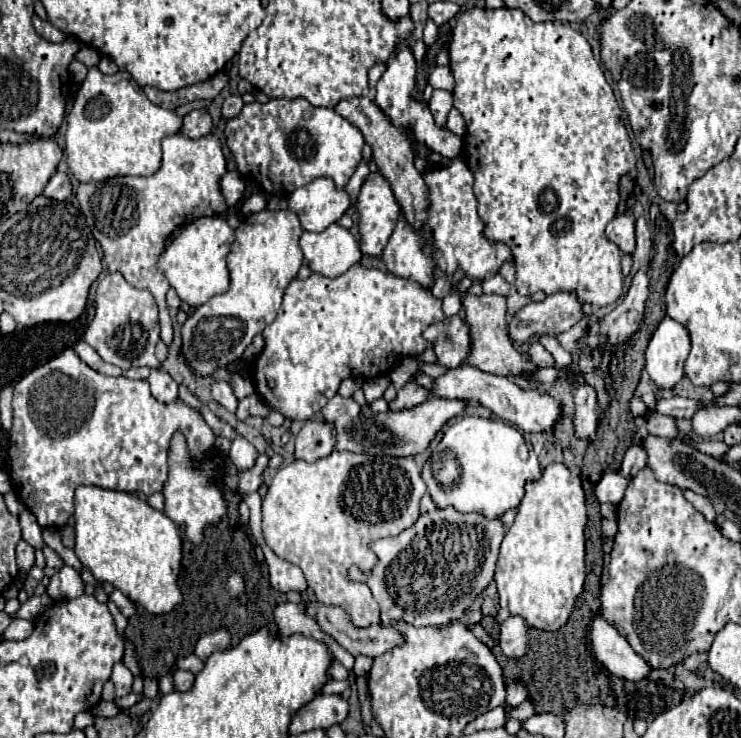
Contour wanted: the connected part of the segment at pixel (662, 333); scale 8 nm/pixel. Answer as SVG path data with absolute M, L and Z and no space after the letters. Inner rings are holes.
M665 316L653 332L647 354L645 370L659 388L673 388L683 378L683 362L689 354L691 340L683 324Z

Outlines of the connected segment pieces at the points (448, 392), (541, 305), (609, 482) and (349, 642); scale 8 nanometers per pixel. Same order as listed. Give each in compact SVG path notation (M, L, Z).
M467 364L453 368L445 376L437 378L435 388L431 388L431 394L437 394L441 398L451 398L451 400L463 400L463 402L479 402L499 418L519 426L523 432L553 432L563 418L563 406L557 398L543 394L535 388L523 390L513 382L511 376L485 374L479 368Z
M557 292L543 302L531 302L509 322L509 334L515 342L525 344L537 334L567 332L583 318L583 300L577 292Z
M605 470L601 480L593 486L593 494L599 504L619 504L625 494L625 488L629 484L629 478L623 476L619 470Z
M319 600L315 602L305 602L305 614L311 616L313 620L317 620L317 624L321 626L323 632L327 632L337 644L341 644L347 652L351 652L353 656L371 656L371 658L377 658L389 650L393 650L395 646L399 646L403 642L403 634L395 628L389 628L389 626L383 626L383 624L371 624L367 628L357 628L353 622L351 622L351 616L339 608L339 606L331 606L331 604L323 604Z

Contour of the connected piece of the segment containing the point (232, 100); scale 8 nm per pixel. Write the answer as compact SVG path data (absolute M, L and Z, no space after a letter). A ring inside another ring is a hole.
M231 94L231 96L223 102L223 118L225 118L225 120L227 120L227 118L233 118L235 114L239 114L241 106L243 106L241 96L239 96L239 94Z

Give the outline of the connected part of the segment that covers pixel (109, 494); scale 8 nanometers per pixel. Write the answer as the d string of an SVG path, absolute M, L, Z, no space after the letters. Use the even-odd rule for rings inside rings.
M79 486L75 490L75 554L101 582L111 582L129 600L141 604L151 614L171 612L181 602L177 588L181 568L181 534L173 520L151 508L129 492L103 490L97 486Z

